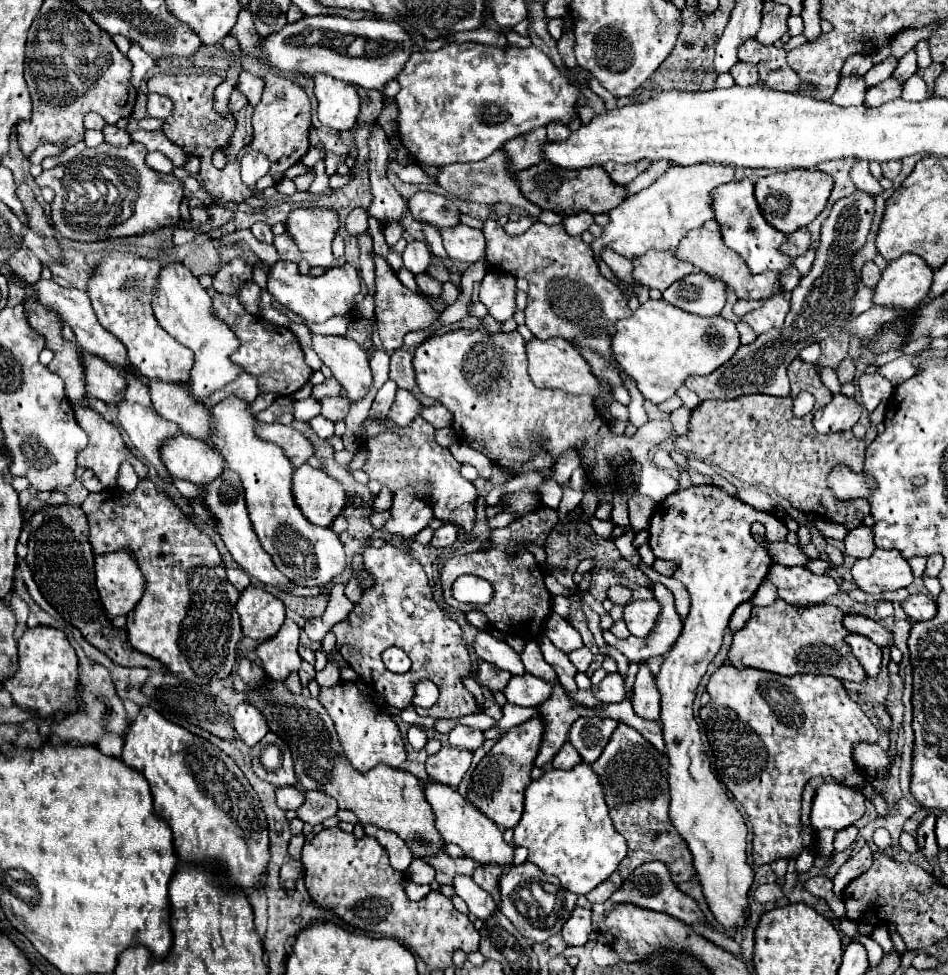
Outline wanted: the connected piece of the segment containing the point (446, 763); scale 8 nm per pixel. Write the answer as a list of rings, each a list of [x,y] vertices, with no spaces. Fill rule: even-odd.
[[[442,747],[436,755],[430,755],[426,759],[426,773],[430,779],[442,785],[458,787],[470,769],[470,761],[472,761],[472,751]]]

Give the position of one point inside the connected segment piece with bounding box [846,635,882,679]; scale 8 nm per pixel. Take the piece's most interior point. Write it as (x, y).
(870, 657)

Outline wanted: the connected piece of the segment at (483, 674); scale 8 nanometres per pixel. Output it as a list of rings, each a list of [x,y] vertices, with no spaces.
[[[478,661],[478,681],[486,685],[490,691],[504,691],[504,689],[498,689],[498,681],[506,683],[506,673],[500,673],[494,665],[486,661]]]

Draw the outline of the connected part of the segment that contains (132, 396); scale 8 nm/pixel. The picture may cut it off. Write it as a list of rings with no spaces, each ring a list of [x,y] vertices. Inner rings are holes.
[[[128,375],[128,387],[124,391],[124,399],[118,403],[118,421],[120,421],[120,427],[128,433],[130,441],[134,443],[134,447],[148,459],[150,465],[156,467],[158,471],[158,477],[164,481],[164,483],[170,483],[172,481],[172,475],[166,471],[164,463],[162,463],[162,457],[160,457],[160,449],[162,449],[162,443],[180,435],[180,427],[176,423],[170,423],[166,419],[162,419],[154,407],[152,407],[152,401],[150,401],[150,395],[148,395],[148,389],[144,383],[138,383],[138,379],[134,379],[134,375]]]

